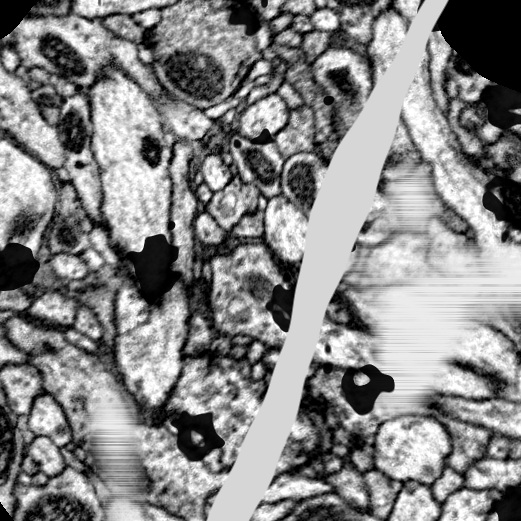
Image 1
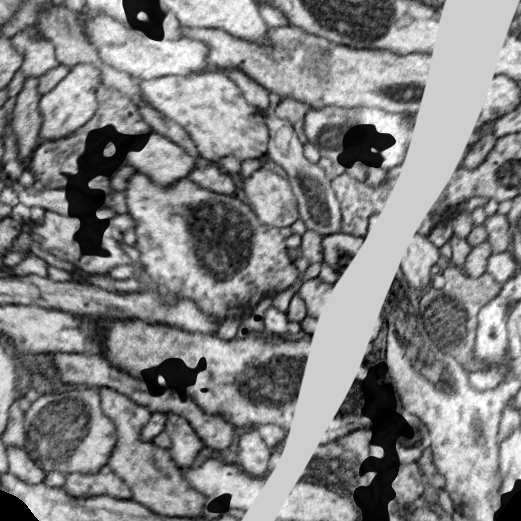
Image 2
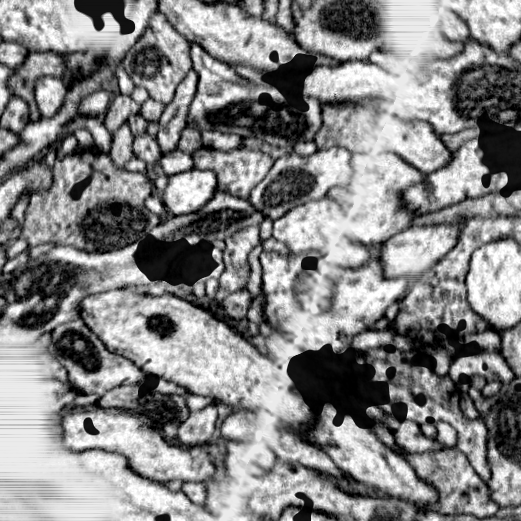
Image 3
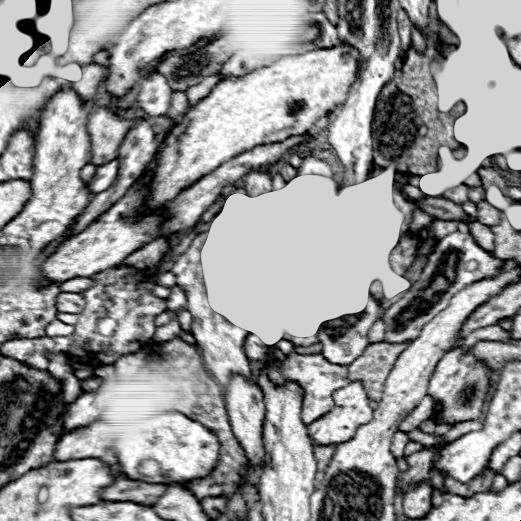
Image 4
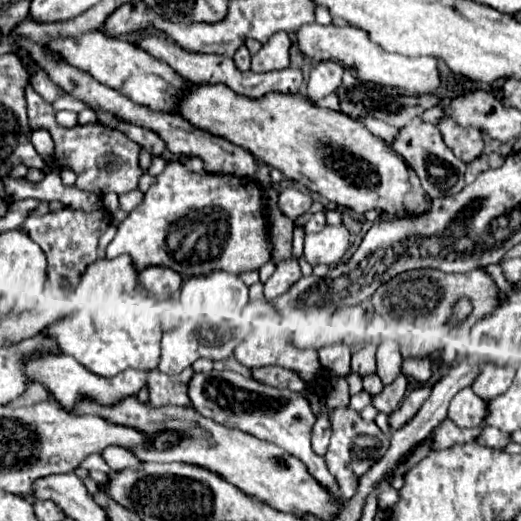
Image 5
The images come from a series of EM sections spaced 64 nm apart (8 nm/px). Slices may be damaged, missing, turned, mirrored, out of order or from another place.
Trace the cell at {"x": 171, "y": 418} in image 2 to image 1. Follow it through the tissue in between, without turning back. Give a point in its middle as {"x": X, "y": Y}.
{"x": 54, "y": 309}

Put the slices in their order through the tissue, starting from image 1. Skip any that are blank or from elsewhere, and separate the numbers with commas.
1, 4, 3, 5, 2

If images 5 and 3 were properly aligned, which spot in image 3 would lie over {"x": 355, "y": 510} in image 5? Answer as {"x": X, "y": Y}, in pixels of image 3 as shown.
{"x": 159, "y": 3}

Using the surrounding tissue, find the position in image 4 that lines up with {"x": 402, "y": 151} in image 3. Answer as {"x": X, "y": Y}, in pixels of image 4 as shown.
{"x": 331, "y": 418}

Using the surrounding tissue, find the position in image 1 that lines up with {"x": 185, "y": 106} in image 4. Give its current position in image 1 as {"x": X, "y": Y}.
{"x": 101, "y": 247}

